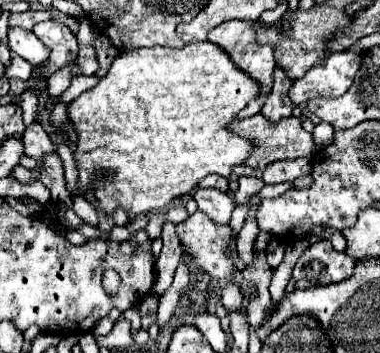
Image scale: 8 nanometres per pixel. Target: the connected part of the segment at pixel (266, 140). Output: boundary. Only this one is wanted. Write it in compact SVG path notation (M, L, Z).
M257 113L255 117L229 123L227 129L231 129L239 137L253 143L253 151L245 159L245 165L259 169L259 171L263 171L269 163L279 161L279 159L299 159L299 157L313 159L313 155L317 151L317 147L313 143L313 135L301 127L301 119L297 119L297 117L287 117L287 121L281 121L279 125L271 125L271 121L267 121L261 113Z

